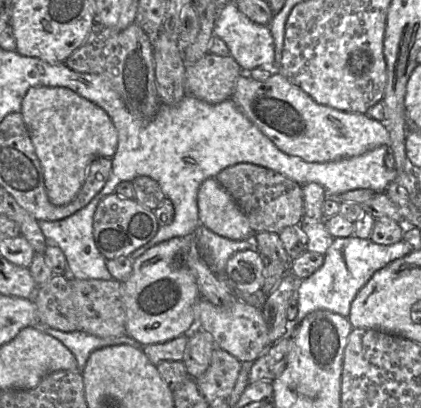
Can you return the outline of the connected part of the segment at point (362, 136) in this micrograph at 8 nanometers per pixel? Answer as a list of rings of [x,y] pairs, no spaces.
[[[279,72],[265,81],[254,80],[243,73],[231,99],[278,149],[306,162],[337,161],[362,155],[381,145],[389,147],[386,121],[379,122],[366,113],[351,113],[318,104]]]

